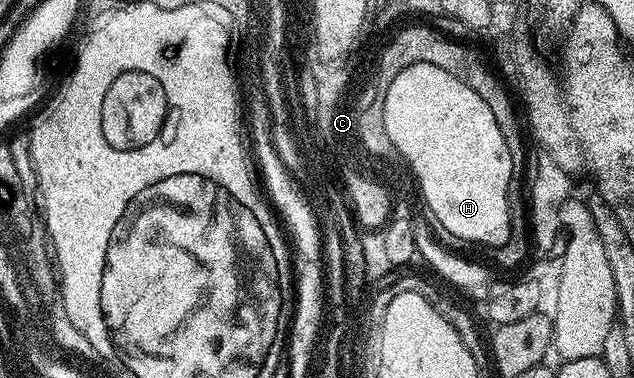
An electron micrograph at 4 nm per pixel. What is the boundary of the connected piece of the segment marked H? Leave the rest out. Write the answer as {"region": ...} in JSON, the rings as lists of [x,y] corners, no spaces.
{"region":[[[414,64],[400,71],[388,87],[386,129],[392,130],[392,139],[396,146],[400,146],[407,169],[416,173],[416,182],[429,212],[440,221],[446,233],[489,248],[510,240],[510,152],[498,128],[498,120],[494,120],[494,112],[486,108],[486,100],[482,100],[474,88],[462,84],[462,80],[433,64]]]}

